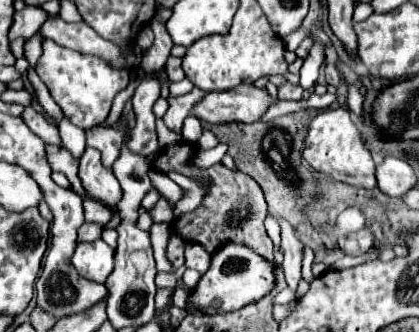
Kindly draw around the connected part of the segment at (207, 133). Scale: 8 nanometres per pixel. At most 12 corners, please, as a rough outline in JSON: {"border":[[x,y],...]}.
{"border":[[203,130],[197,148],[209,150],[219,144],[211,130]]}

